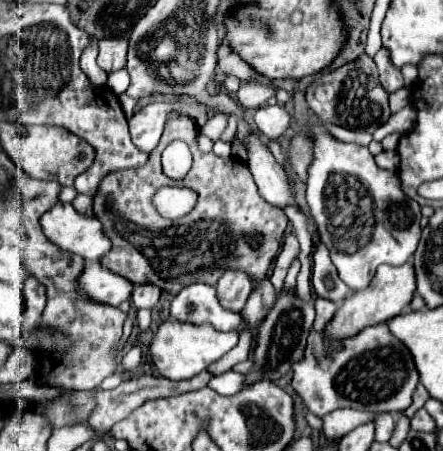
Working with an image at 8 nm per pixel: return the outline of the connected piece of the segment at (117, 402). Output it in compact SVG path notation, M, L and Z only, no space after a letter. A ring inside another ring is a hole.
M201 371L199 375L191 377L191 379L185 379L185 381L171 381L171 379L165 379L165 377L153 377L153 375L143 375L139 379L131 379L131 381L125 381L121 383L117 389L111 389L111 391L103 391L103 389L97 389L93 399L95 399L95 409L91 411L89 415L89 425L99 431L101 435L105 435L117 421L125 419L133 409L141 407L145 401L151 401L151 399L159 399L159 397L171 397L171 395L179 395L179 393L187 393L187 391L193 391L193 389L201 389L207 385L207 381L211 379L211 373L209 371Z

